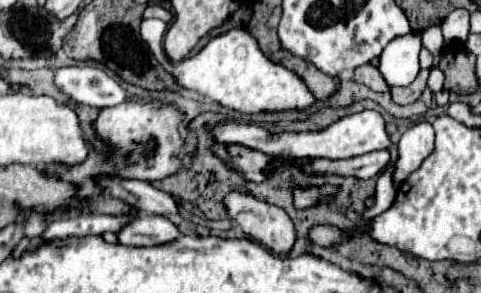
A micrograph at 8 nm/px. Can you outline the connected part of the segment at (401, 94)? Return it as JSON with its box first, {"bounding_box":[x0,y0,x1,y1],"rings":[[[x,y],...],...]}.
{"bounding_box":[392,69,428,105],"rings":[[[422,69],[420,75],[406,87],[392,87],[392,99],[398,103],[398,105],[408,105],[408,103],[414,103],[420,99],[422,91],[426,89],[426,79],[428,79],[428,69]]]}

